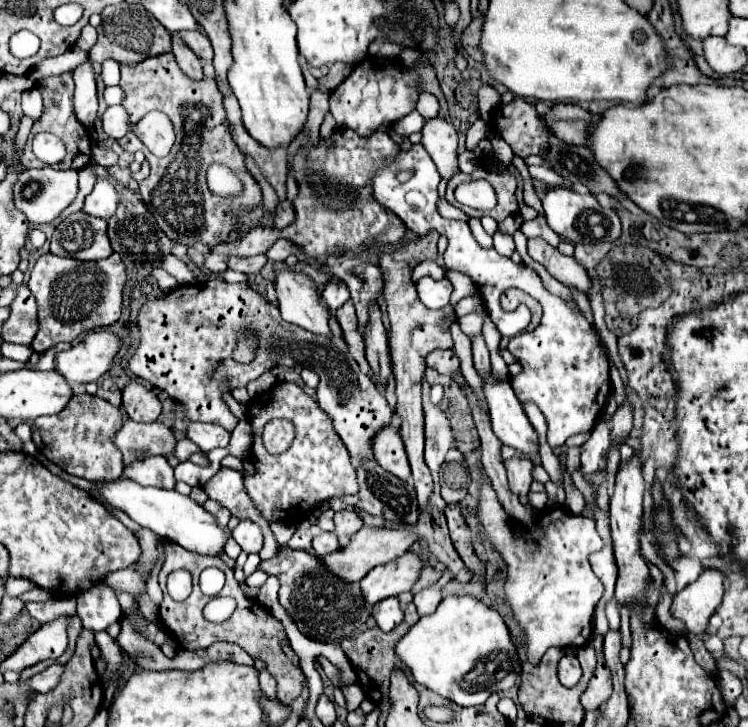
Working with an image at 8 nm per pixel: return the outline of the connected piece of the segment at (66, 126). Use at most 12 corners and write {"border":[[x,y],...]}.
{"border":[[71,73],[43,79],[45,111],[31,133],[57,135],[67,155],[59,169],[91,159],[89,131],[73,115]]}

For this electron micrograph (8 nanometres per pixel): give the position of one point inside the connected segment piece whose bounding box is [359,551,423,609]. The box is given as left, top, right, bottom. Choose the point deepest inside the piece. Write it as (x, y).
(389, 580)

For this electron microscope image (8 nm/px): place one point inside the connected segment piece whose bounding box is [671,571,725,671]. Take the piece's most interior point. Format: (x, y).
(693, 605)

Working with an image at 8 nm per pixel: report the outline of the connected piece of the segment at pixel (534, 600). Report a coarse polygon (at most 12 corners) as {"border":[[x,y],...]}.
{"border":[[481,475],[477,521],[537,665],[593,635],[595,521],[517,527]]}

